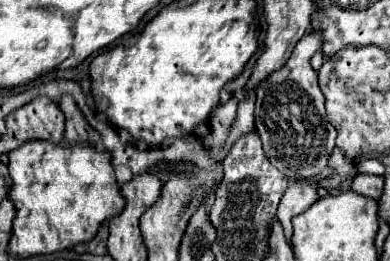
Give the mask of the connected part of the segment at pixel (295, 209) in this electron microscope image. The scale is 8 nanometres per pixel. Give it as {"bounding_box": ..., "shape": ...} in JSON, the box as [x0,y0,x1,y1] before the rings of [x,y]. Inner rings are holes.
{"bounding_box":[278,179,318,237],"shape":[[[302,179],[288,185],[280,205],[278,205],[278,221],[284,227],[286,237],[292,237],[292,217],[310,209],[312,203],[318,201],[318,181],[316,179]]]}

